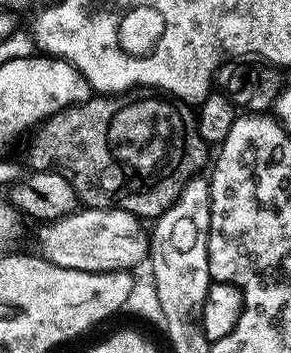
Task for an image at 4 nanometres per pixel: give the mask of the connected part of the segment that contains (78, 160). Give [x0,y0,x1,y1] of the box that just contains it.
[25,96,212,220]

